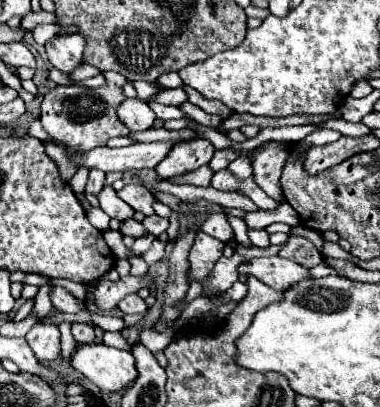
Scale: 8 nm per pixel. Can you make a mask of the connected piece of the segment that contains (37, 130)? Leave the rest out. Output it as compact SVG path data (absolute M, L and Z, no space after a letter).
M35 119L31 123L31 125L28 129L29 135L38 138L41 141L52 141L58 145L61 145L60 142L53 140L53 138L51 138L47 133L43 133L43 132L44 132L44 130L43 130L43 127L42 127L39 119Z

